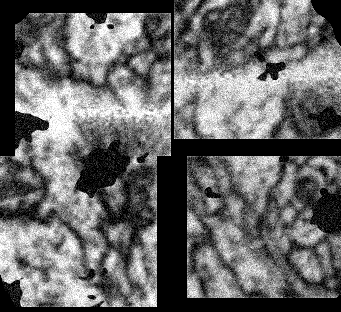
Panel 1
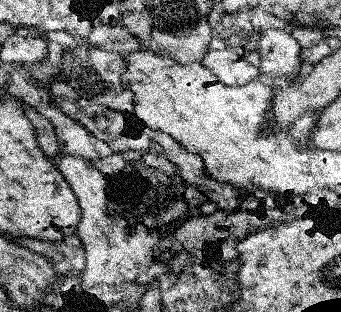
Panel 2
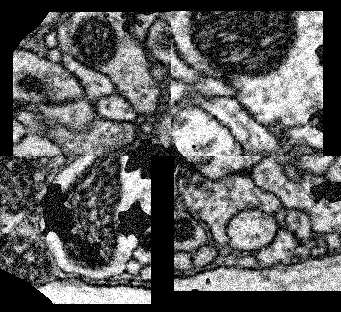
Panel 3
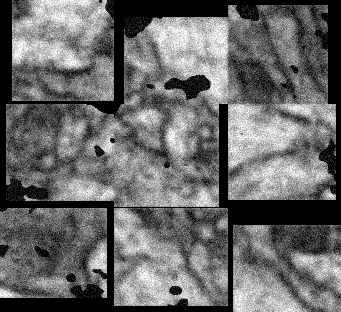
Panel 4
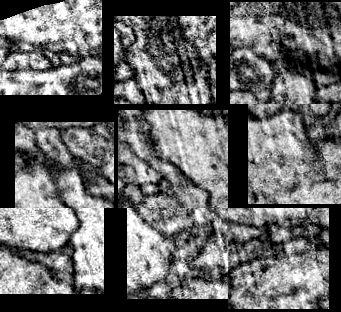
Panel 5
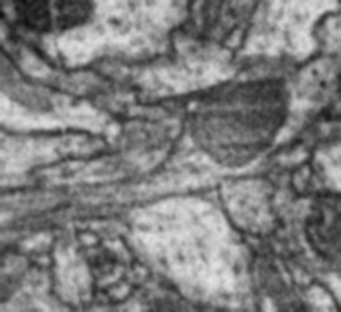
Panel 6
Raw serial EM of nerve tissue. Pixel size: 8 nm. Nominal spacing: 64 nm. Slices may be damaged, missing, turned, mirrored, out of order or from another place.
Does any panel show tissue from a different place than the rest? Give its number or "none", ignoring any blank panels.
3

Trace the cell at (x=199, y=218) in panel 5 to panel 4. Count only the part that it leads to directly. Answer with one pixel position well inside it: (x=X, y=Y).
(x=205, y=229)

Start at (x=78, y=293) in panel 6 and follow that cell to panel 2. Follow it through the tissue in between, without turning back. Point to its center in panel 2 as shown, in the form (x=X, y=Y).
(x=280, y=54)

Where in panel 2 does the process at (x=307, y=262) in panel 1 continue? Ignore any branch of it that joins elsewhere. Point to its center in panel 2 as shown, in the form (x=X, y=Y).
(x=315, y=53)

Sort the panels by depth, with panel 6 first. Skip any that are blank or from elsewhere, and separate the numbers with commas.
6, 1, 4, 2, 5

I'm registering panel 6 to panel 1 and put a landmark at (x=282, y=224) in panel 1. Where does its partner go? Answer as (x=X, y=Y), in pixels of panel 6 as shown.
(x=82, y=229)

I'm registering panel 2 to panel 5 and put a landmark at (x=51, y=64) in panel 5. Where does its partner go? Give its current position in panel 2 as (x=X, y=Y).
(x=53, y=50)

